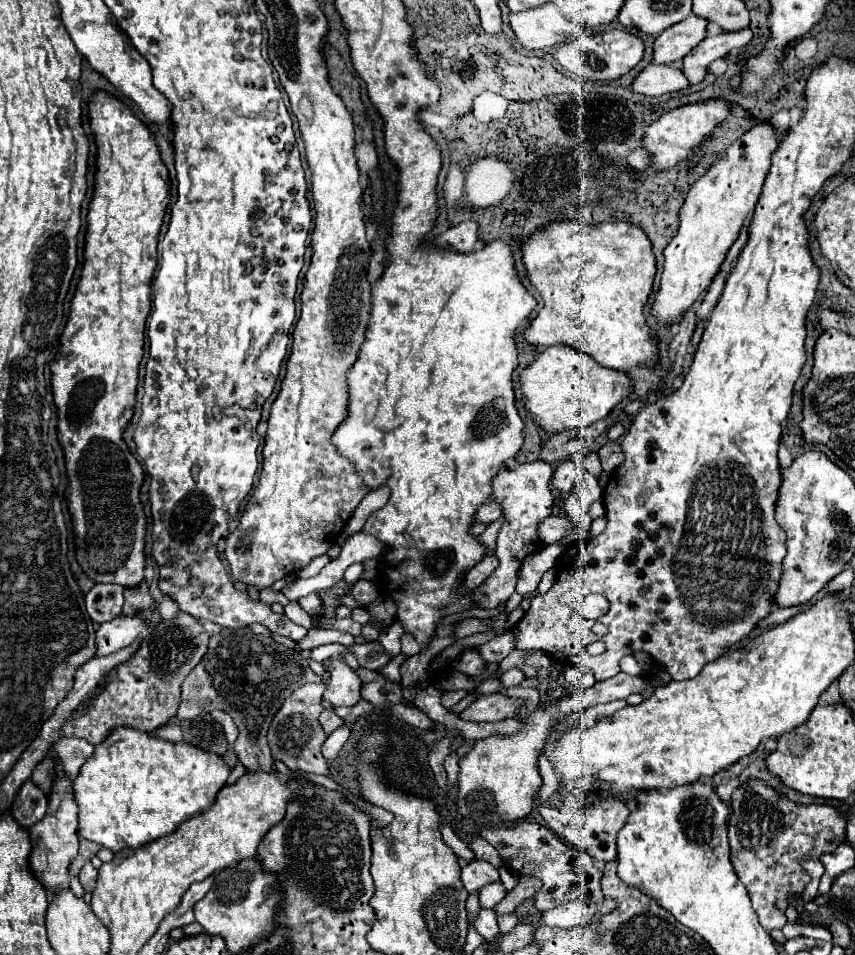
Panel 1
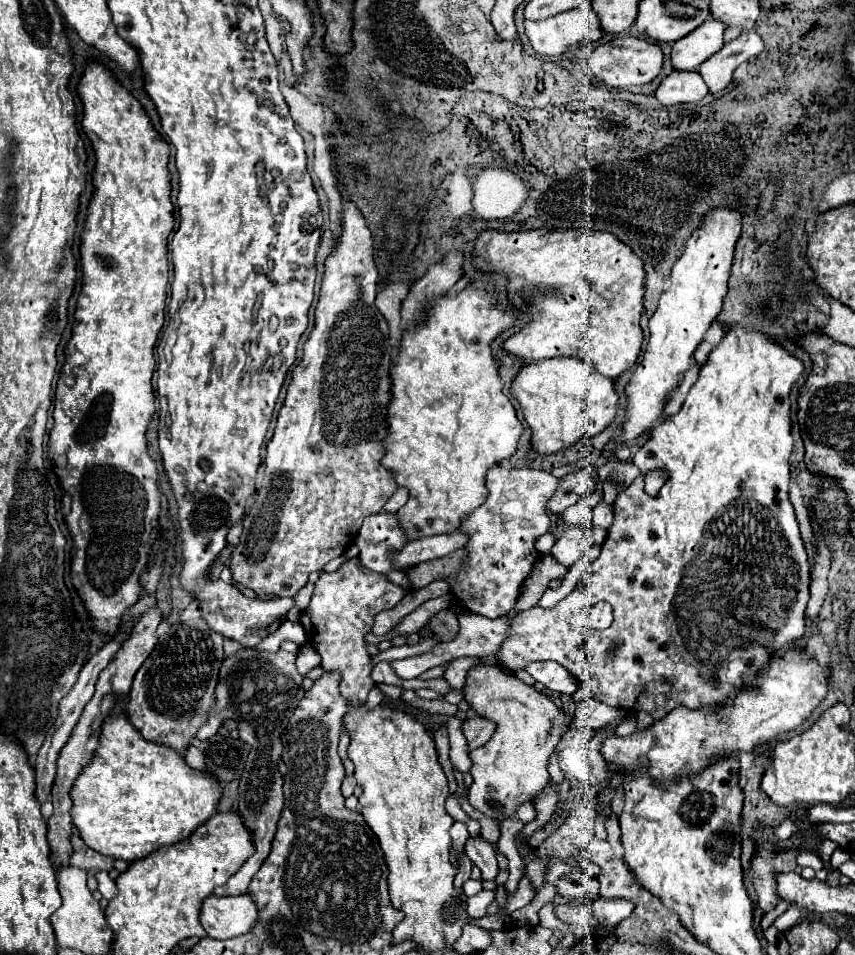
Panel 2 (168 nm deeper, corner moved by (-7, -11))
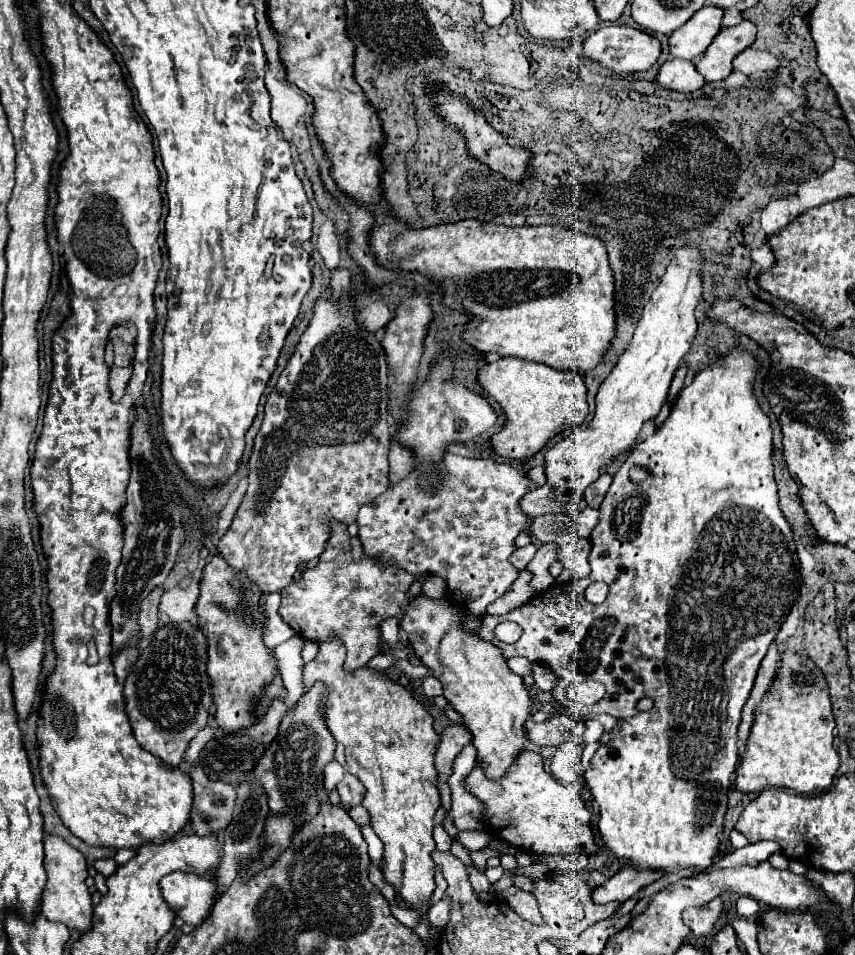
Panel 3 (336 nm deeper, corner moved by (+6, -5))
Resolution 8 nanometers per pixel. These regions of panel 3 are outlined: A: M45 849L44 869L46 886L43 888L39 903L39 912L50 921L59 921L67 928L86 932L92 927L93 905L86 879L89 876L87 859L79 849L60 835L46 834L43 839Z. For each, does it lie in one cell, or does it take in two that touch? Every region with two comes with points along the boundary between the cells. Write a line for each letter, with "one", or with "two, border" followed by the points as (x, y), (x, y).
A: one

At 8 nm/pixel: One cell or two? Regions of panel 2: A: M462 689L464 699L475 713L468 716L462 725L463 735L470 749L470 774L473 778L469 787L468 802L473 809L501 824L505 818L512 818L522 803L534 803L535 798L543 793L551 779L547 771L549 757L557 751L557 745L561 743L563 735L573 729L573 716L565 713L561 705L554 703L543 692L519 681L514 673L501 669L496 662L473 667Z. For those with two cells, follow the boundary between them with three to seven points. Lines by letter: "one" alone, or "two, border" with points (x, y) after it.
A: two, border (475, 714), (481, 714), (492, 720), (496, 727), (483, 744), (470, 750)

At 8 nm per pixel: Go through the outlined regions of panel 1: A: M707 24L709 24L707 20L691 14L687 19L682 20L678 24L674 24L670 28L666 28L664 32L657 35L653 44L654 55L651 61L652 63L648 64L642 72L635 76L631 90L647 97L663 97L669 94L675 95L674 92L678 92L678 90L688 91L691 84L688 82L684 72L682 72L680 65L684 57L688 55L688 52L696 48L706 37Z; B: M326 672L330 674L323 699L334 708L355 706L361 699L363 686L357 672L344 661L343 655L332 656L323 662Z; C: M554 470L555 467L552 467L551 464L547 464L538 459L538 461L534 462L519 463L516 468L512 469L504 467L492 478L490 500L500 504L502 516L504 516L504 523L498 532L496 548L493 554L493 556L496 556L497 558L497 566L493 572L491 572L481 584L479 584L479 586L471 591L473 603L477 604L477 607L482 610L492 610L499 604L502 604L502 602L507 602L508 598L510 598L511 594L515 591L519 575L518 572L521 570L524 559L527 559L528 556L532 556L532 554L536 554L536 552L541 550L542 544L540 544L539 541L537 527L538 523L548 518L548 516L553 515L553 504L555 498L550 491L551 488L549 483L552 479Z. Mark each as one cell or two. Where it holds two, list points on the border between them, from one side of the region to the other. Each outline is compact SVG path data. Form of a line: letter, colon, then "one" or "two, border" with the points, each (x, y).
A: two, border (652, 63), (677, 64), (679, 66)
B: one
C: one

